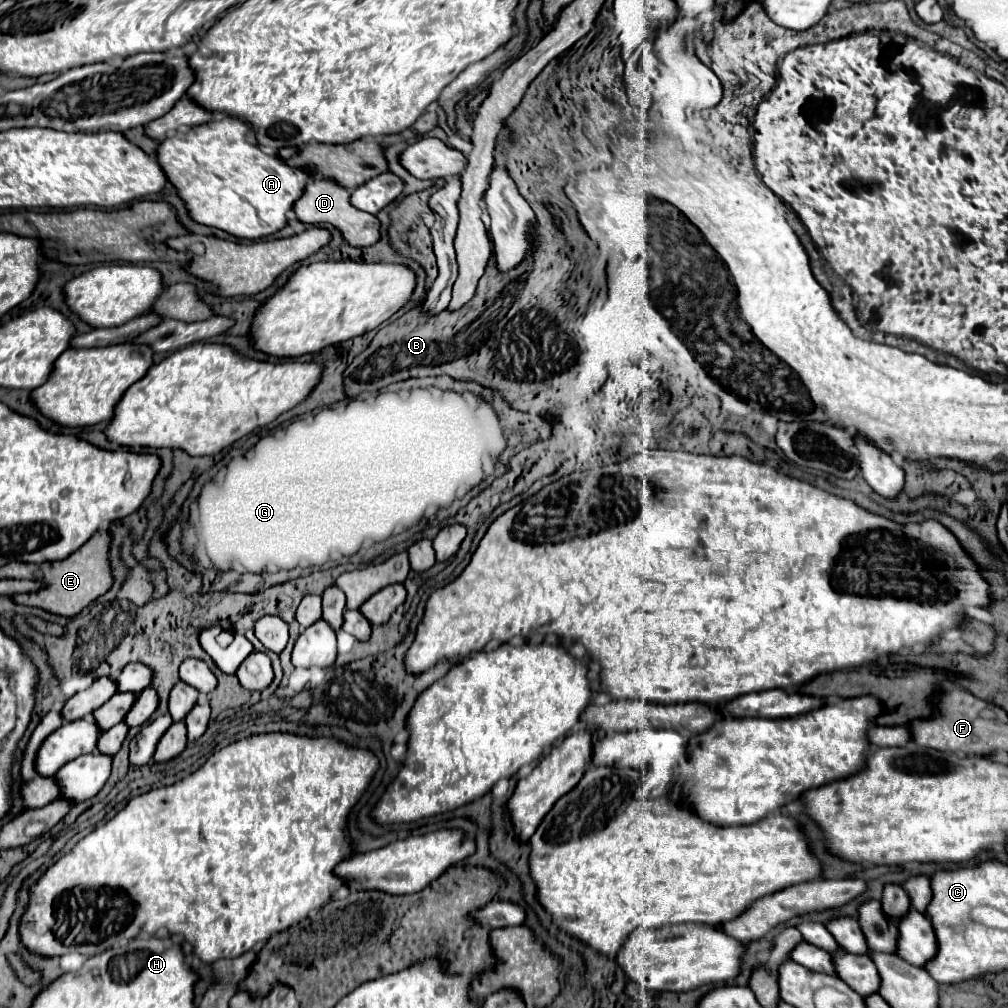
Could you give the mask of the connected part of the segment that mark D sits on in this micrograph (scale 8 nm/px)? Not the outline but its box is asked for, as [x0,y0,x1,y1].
[294,179,380,247]

